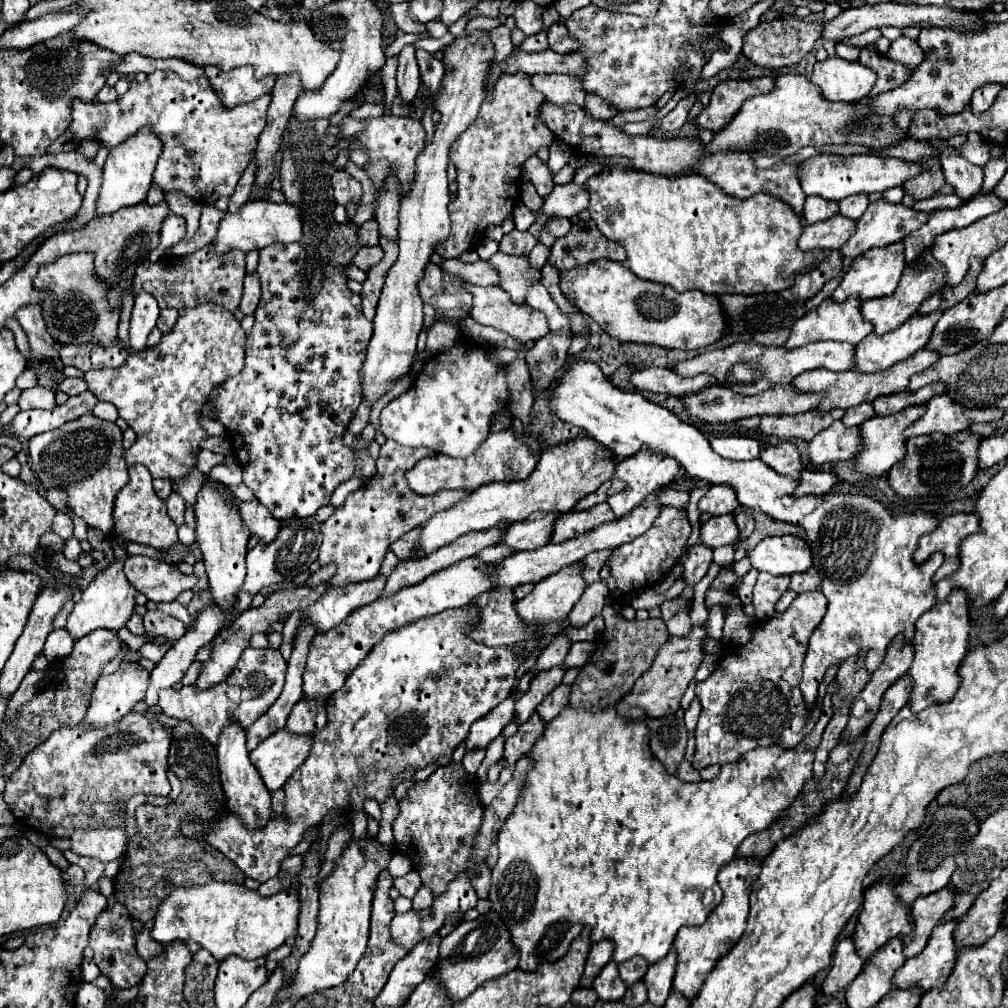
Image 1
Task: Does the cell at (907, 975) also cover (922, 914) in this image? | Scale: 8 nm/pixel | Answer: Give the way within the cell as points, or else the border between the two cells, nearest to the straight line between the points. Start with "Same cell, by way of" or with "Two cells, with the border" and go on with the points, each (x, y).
Two cells, with the border (906, 958), (916, 957), (923, 952), (923, 949), (925, 949), (929, 942), (933, 929), (936, 929), (936, 926), (940, 923)

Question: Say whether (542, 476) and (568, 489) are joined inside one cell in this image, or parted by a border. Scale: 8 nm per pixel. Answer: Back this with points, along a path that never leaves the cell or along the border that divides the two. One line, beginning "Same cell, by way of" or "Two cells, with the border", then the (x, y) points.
Same cell, by way of (553, 487)

